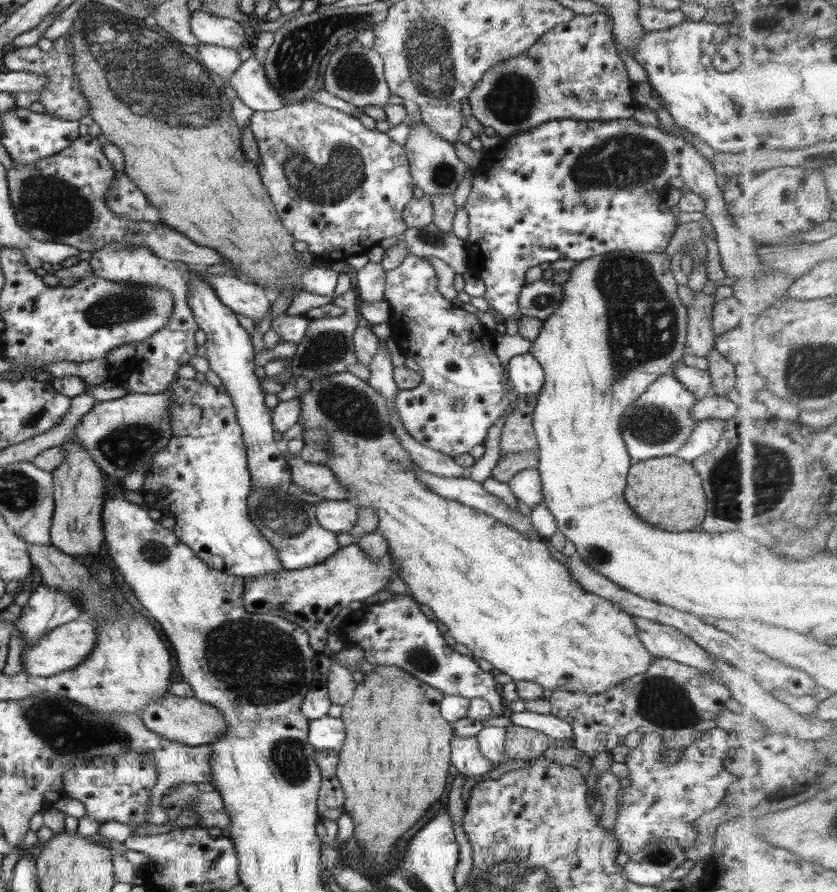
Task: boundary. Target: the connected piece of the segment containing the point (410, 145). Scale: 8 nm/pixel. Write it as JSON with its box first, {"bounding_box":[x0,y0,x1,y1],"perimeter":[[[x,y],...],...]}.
{"bounding_box":[404,118,467,198],"perimeter":[[[408,118],[404,124],[409,128],[409,136],[404,146],[415,186],[423,190],[426,198],[436,197],[436,195],[452,196],[466,175],[467,165],[458,159],[453,144],[432,133],[423,121],[416,126],[411,126]]]}

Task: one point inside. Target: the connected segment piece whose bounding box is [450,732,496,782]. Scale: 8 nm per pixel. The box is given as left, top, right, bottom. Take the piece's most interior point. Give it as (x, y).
(465, 754)

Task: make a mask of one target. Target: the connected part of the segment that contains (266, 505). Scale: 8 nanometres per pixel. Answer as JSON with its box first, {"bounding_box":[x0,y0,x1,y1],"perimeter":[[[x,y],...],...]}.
{"bounding_box":[248,484,341,570],"perimeter":[[[288,484],[274,490],[252,490],[248,496],[248,515],[260,533],[274,545],[285,570],[300,570],[323,564],[341,550],[337,534],[322,528],[316,520],[316,507],[288,492]]]}

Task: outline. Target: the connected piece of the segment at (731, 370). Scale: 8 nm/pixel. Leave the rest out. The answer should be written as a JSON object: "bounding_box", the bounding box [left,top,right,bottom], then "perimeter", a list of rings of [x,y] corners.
{"bounding_box":[707,346,740,398],"perimeter":[[[715,346],[712,347],[711,352],[708,352],[707,362],[714,395],[728,398],[728,391],[734,389],[740,369],[729,362]]]}

